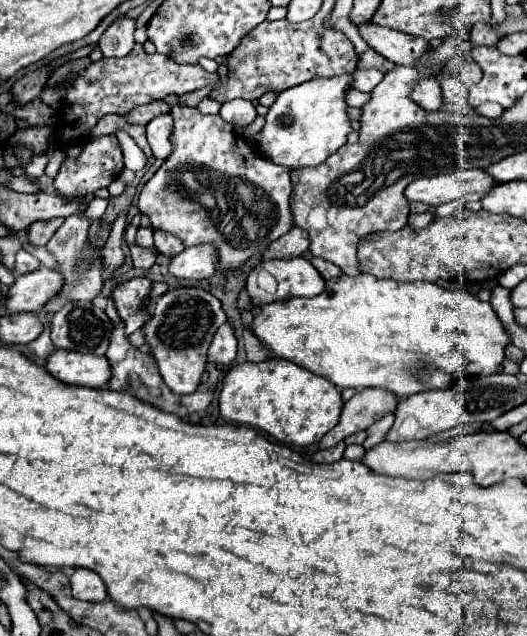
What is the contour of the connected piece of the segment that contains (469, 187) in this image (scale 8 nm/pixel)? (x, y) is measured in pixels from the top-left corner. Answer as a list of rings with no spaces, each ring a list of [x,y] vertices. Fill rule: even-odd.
[[[457,170],[451,174],[441,174],[441,176],[425,176],[425,178],[417,178],[415,182],[411,182],[405,190],[407,200],[419,200],[427,206],[439,206],[443,202],[449,200],[465,200],[465,202],[475,202],[475,200],[483,200],[483,196],[493,190],[499,182],[495,178],[491,178],[487,174],[487,170]]]

